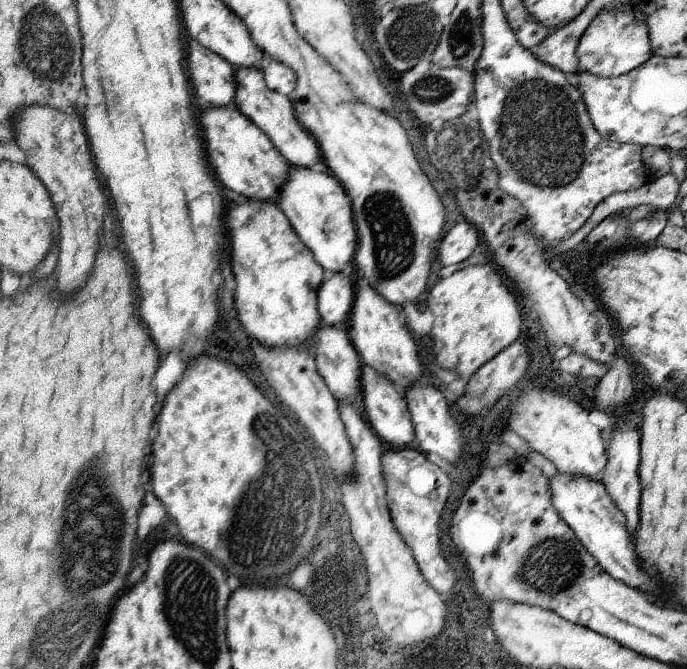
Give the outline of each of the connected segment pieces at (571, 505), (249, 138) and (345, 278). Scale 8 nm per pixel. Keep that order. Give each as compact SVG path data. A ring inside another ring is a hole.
M557 472L549 480L551 496L553 496L553 506L557 514L571 526L575 532L577 540L587 548L591 556L599 562L599 566L609 572L613 578L625 582L631 588L637 588L641 592L651 594L655 600L659 600L659 584L657 578L651 576L647 578L641 570L641 558L635 550L633 542L633 532L627 528L627 518L625 514L617 508L617 504L611 500L611 496L605 490L605 484L601 480L591 480L585 476L571 476L571 474L561 474Z
M235 106L203 108L199 124L203 140L207 140L207 156L211 156L211 166L215 168L219 182L243 198L279 204L281 190L289 176L289 162L271 144L269 136Z
M335 272L317 292L317 308L323 326L347 326L355 300L355 284L349 286L349 274Z

